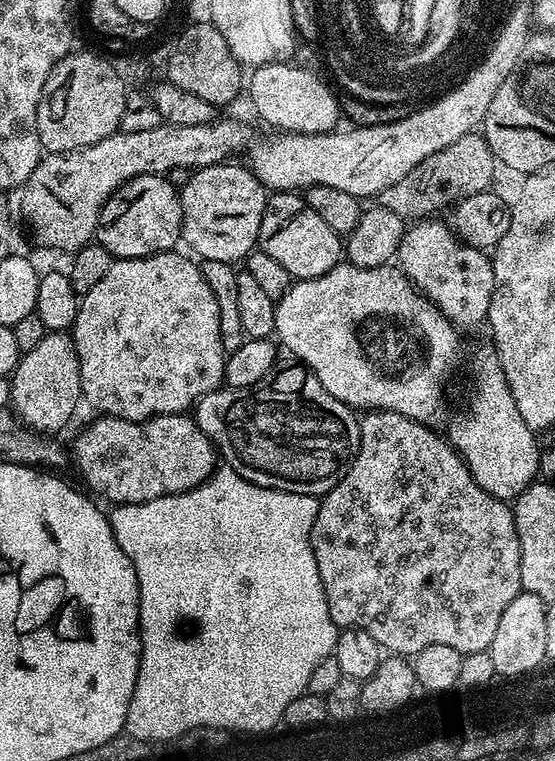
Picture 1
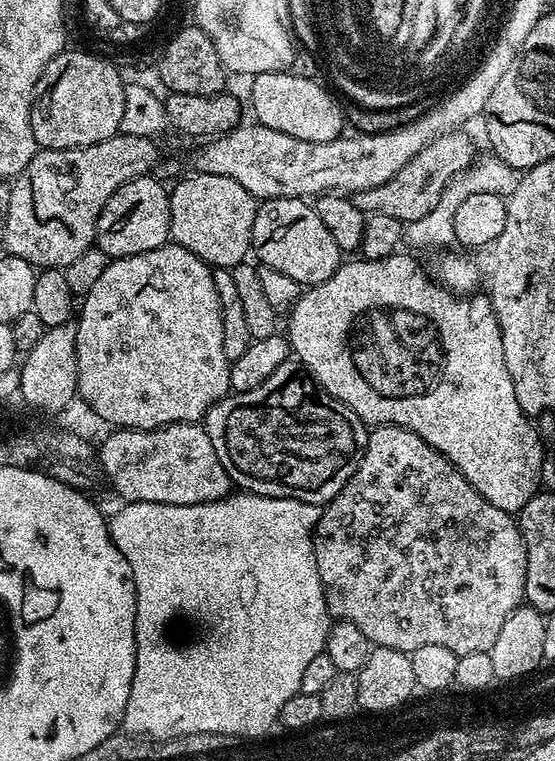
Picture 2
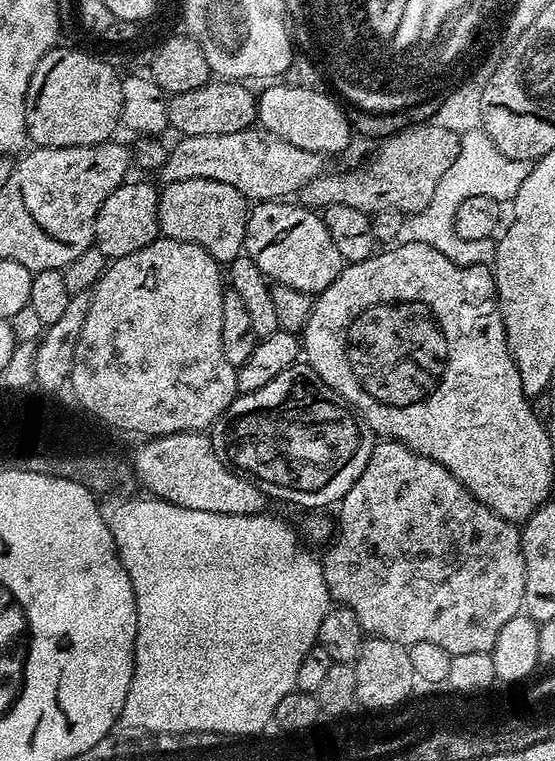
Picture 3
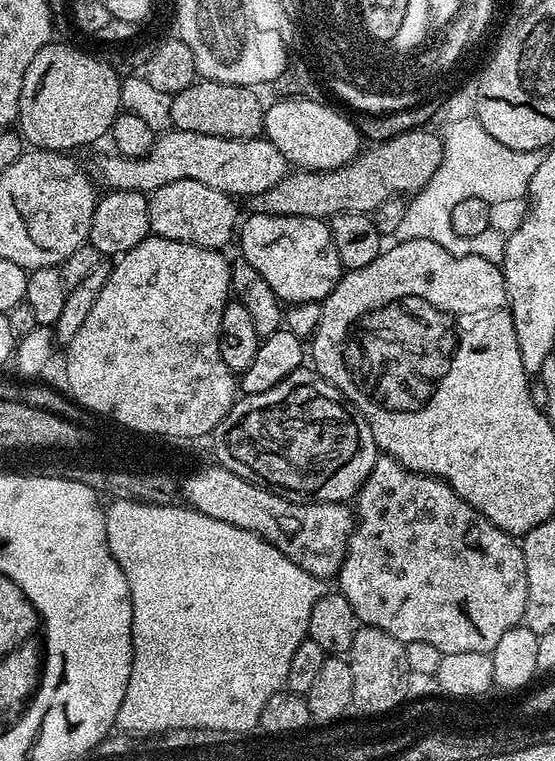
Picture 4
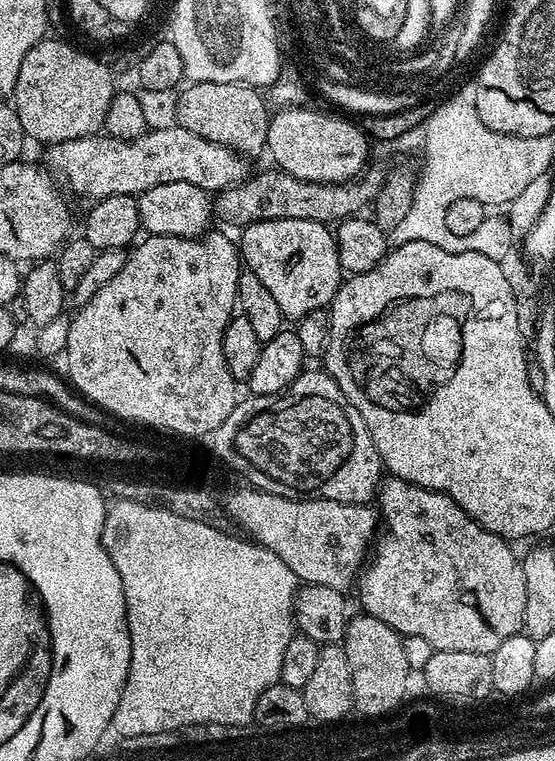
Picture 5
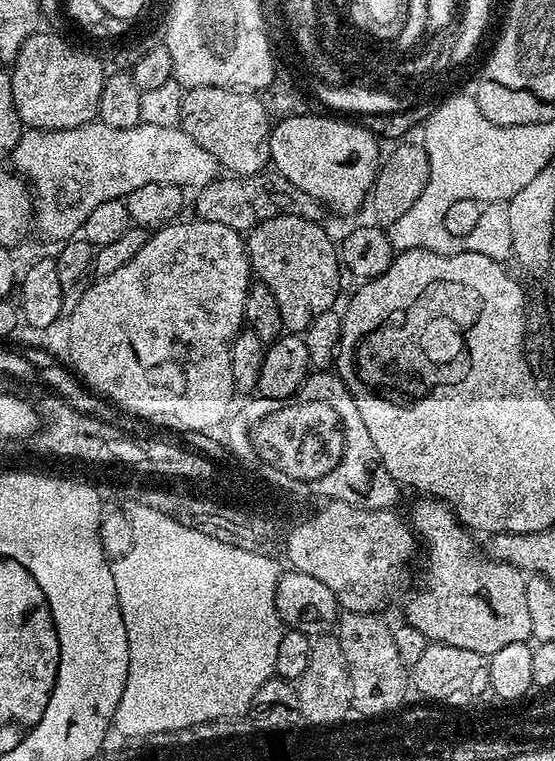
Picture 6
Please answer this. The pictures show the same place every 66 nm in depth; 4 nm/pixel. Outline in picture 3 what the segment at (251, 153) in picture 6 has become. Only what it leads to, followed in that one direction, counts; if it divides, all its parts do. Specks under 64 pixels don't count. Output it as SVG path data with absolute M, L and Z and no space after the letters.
M217 79L204 84L201 88L186 93L174 93L168 96L168 123L177 128L180 136L205 136L206 134L234 134L238 130L253 127L258 120L258 96L251 92L249 85L235 80Z

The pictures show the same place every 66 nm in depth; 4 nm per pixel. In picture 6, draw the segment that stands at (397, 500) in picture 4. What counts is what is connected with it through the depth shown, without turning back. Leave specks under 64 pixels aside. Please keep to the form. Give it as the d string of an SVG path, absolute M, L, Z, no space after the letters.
M420 498L412 508L410 527L417 537L428 547L428 569L424 572L424 588L420 588L408 600L406 623L422 634L430 642L458 646L458 650L474 650L485 658L491 658L502 646L510 642L532 640L530 613L526 606L526 576L519 568L493 560L475 544L473 533L461 524L456 513L435 498Z

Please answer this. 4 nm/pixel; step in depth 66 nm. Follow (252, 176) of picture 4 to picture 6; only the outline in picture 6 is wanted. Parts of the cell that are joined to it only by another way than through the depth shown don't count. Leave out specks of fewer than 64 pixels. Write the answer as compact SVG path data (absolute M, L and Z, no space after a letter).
M99 122L83 124L70 130L46 130L45 128L28 128L21 131L18 144L14 146L10 157L13 169L26 181L34 201L34 228L48 240L63 242L73 239L83 229L88 215L102 202L124 200L138 186L147 184L179 184L189 189L198 190L211 180L217 179L218 165L216 159L190 134L177 126L150 126L139 122L132 128L115 129Z

